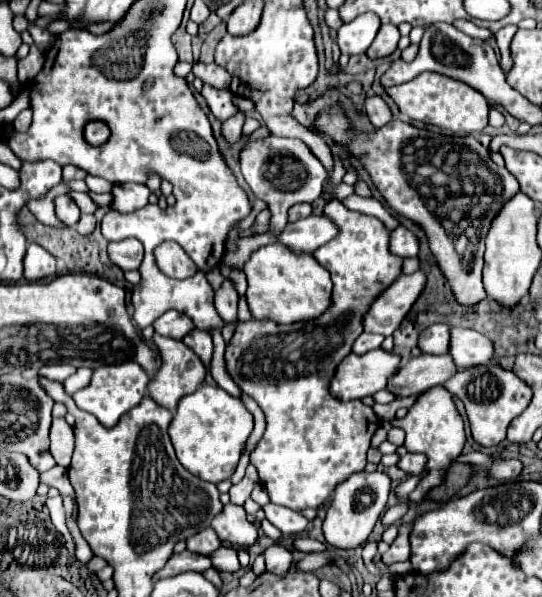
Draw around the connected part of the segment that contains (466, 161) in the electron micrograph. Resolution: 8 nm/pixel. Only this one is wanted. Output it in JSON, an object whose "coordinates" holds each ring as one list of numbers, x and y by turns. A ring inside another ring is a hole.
{"coordinates":[[343,104,321,110,315,130,343,144,369,172,389,208,413,220,425,232,429,250,441,274,445,274,453,298,461,306,481,302,487,296,481,284,485,234,493,218,501,212,501,206,519,192,513,174,491,162,487,148,471,134,439,136,401,120,393,120,373,132,355,132]]}

